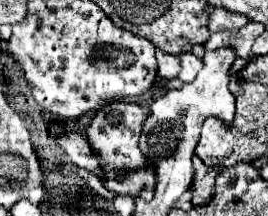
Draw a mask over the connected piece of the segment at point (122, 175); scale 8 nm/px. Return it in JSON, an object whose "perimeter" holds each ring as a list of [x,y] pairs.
{"perimeter":[[[110,103],[102,107],[86,129],[86,137],[96,153],[102,159],[104,169],[110,175],[110,181],[104,183],[116,195],[140,195],[144,199],[152,199],[150,185],[154,185],[152,171],[146,169],[146,159],[138,149],[138,137],[142,131],[142,123],[146,119],[146,109],[134,103]]]}

